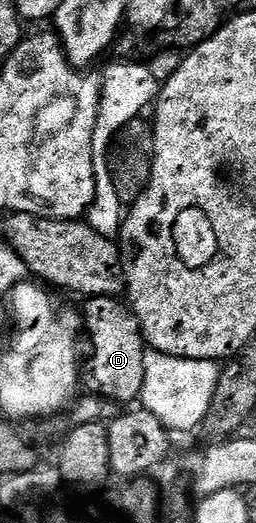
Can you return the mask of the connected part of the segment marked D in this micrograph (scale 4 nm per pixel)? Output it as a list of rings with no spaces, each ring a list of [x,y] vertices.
[[[94,296],[83,301],[82,328],[88,332],[88,340],[92,343],[92,357],[87,357],[82,368],[82,384],[93,396],[105,396],[122,406],[128,406],[131,400],[139,401],[144,395],[144,379],[146,378],[146,366],[144,365],[144,353],[146,345],[144,333],[140,330],[138,318],[132,313],[127,303],[121,302],[114,296]]]

